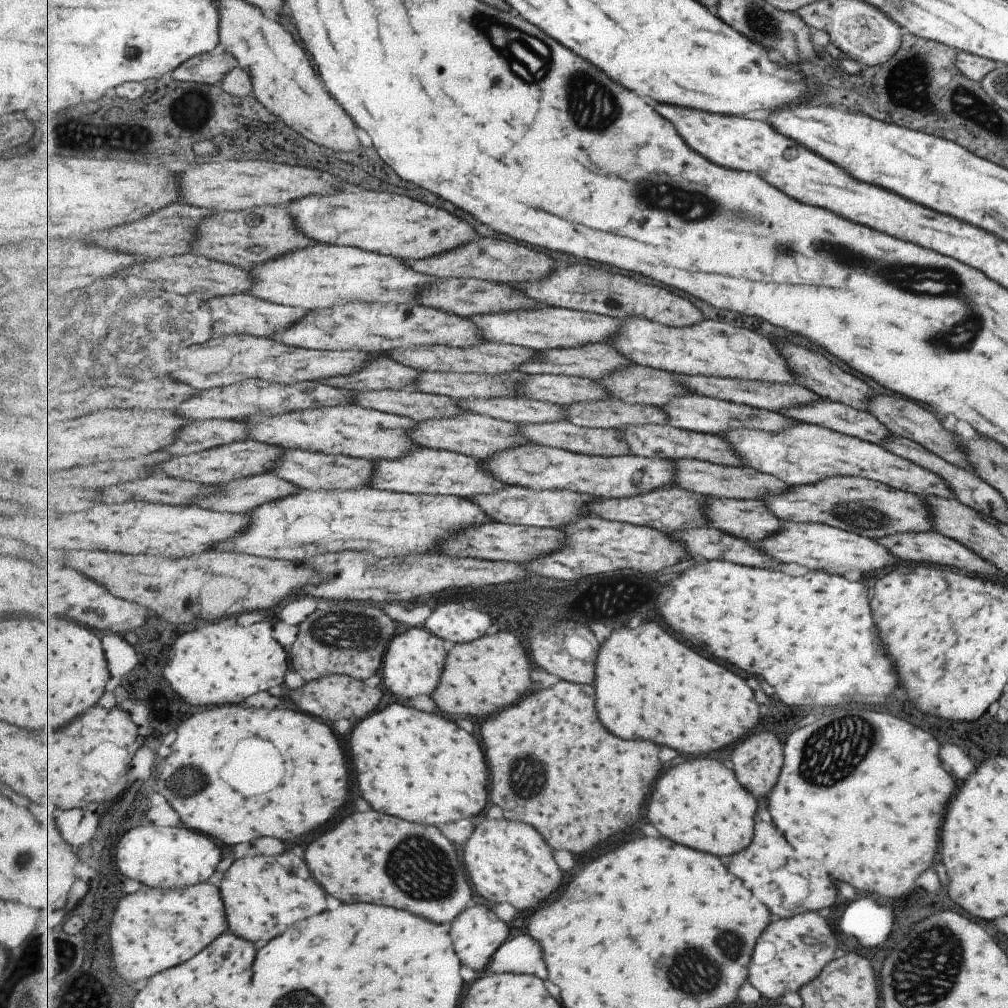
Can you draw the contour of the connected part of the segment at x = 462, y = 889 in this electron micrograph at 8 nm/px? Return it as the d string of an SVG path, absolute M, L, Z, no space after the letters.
M375 810L343 818L313 840L305 850L305 858L321 886L343 902L389 904L413 910L413 914L425 914L425 918L441 924L457 920L469 910L467 904L473 898L469 868L463 868L453 842L439 828L413 824Z

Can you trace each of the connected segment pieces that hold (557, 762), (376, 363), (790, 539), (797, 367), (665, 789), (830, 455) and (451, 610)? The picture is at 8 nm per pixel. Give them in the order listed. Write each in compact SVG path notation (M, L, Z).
M560 680L555 686L539 690L535 694L529 694L529 698L523 698L517 706L511 706L509 710L503 710L501 714L495 714L493 718L489 718L483 726L481 726L481 736L485 742L485 754L489 754L489 770L493 770L493 782L491 782L491 798L495 805L503 808L503 816L509 820L523 820L529 822L531 826L535 826L537 830L541 830L541 834L545 834L545 840L553 846L553 848L563 848L569 850L573 854L583 854L587 850L591 850L595 844L609 840L611 836L619 834L621 830L625 830L627 826L635 824L641 816L641 808L645 798L651 794L653 790L653 780L657 778L659 770L663 768L663 762L659 758L661 748L653 742L647 740L639 740L639 742L629 742L629 740L621 740L619 736L613 736L599 720L597 712L595 712L595 688L593 686L583 686L583 684L571 684L566 680Z
M387 356L373 358L361 372L349 376L335 376L319 383L331 384L335 388L361 392L377 392L380 390L410 390L417 391L415 382L421 371L406 364L399 364Z
M783 521L775 534L771 534L769 538L761 540L758 544L765 554L779 559L781 563L795 562L809 570L842 577L857 572L867 574L900 563L899 558L889 554L889 550L885 550L885 546L879 546L875 539L817 523Z
M773 340L777 344L777 348L781 350L781 354L785 354L785 358L789 358L789 366L793 366L793 374L797 374L797 383L805 386L815 392L817 396L830 400L839 404L850 406L851 408L867 412L869 406L869 398L873 396L873 391L863 380L859 380L857 376L851 376L845 370L837 370L837 366L833 362L829 362L825 356L807 350L805 346L799 346L795 342L789 340Z
M693 758L657 780L649 801L649 822L674 842L705 850L717 856L735 854L753 842L755 814L759 806L755 796L743 788L735 772L713 758Z
M803 423L785 428L779 434L764 430L737 428L737 430L729 430L720 436L737 450L737 454L741 454L741 458L745 458L743 464L747 464L747 467L771 474L775 478L781 478L787 484L812 485L832 476L850 476L877 481L885 486L915 493L921 497L955 499L953 490L949 490L949 486L941 480L941 476L937 476L937 474L921 468L919 464L909 462L907 458L901 458L879 445L825 427Z
M439 603L426 620L425 627L443 640L460 645L473 642L487 635L491 626L489 614L479 608L467 608L461 603Z

